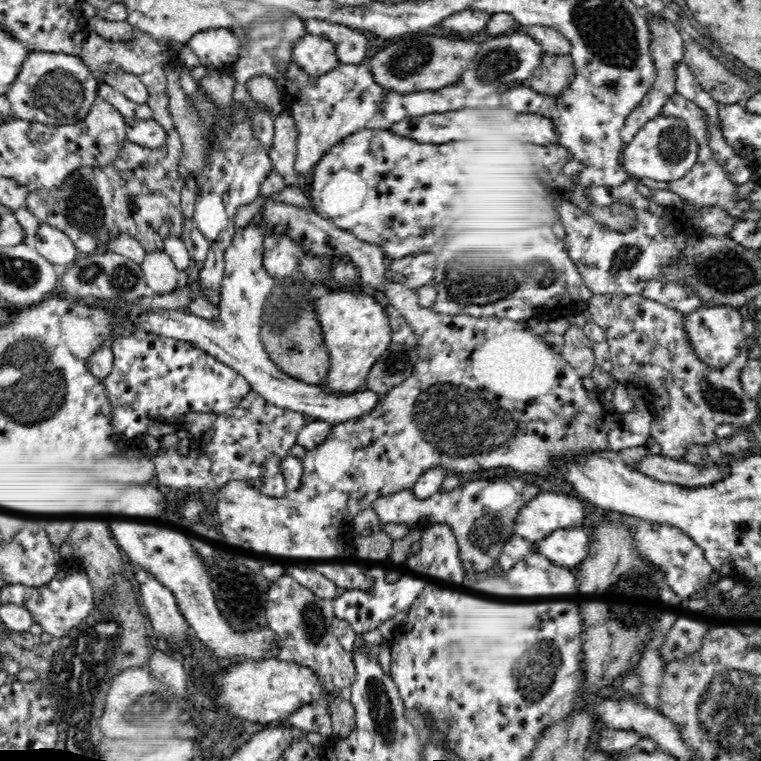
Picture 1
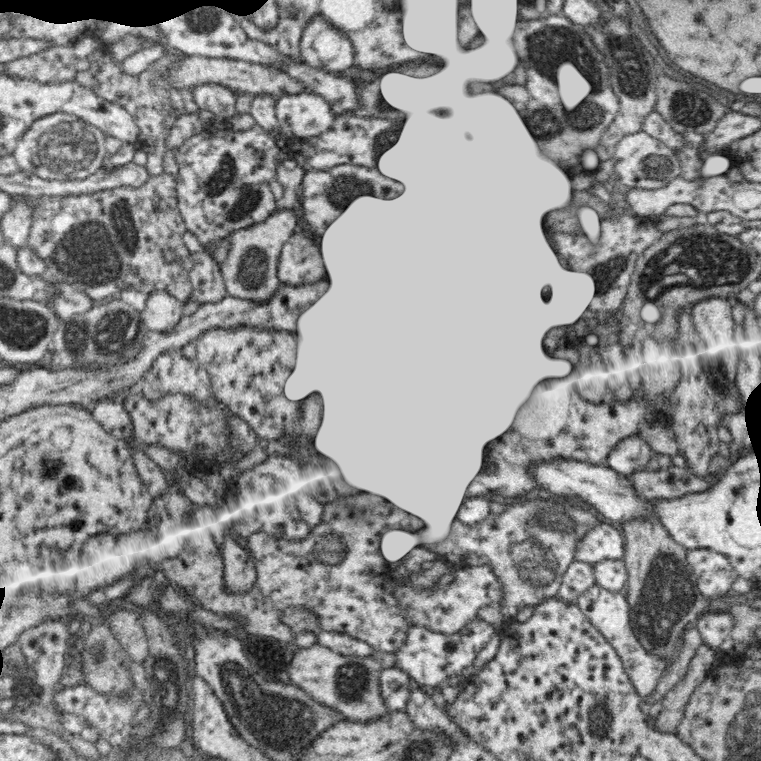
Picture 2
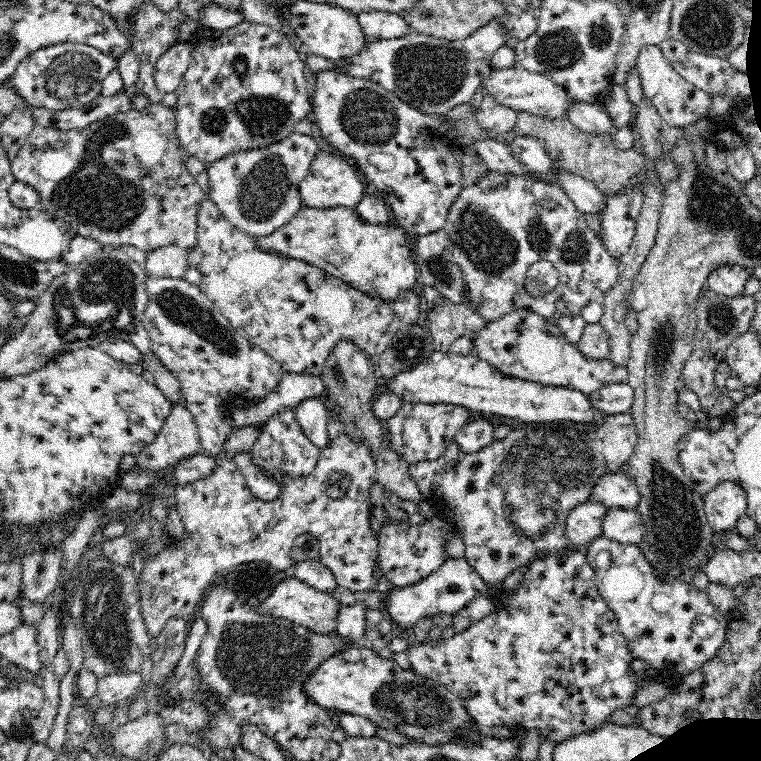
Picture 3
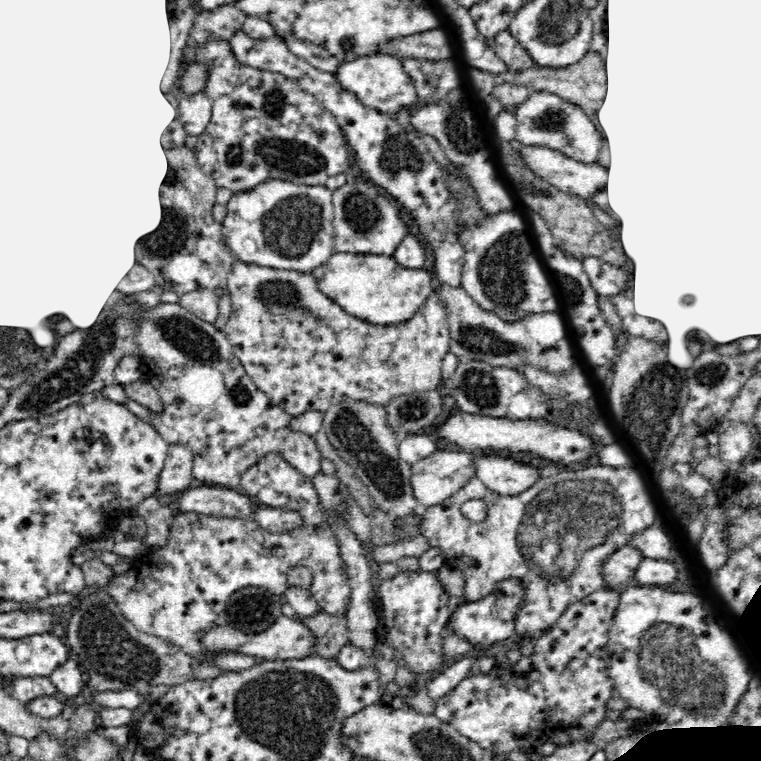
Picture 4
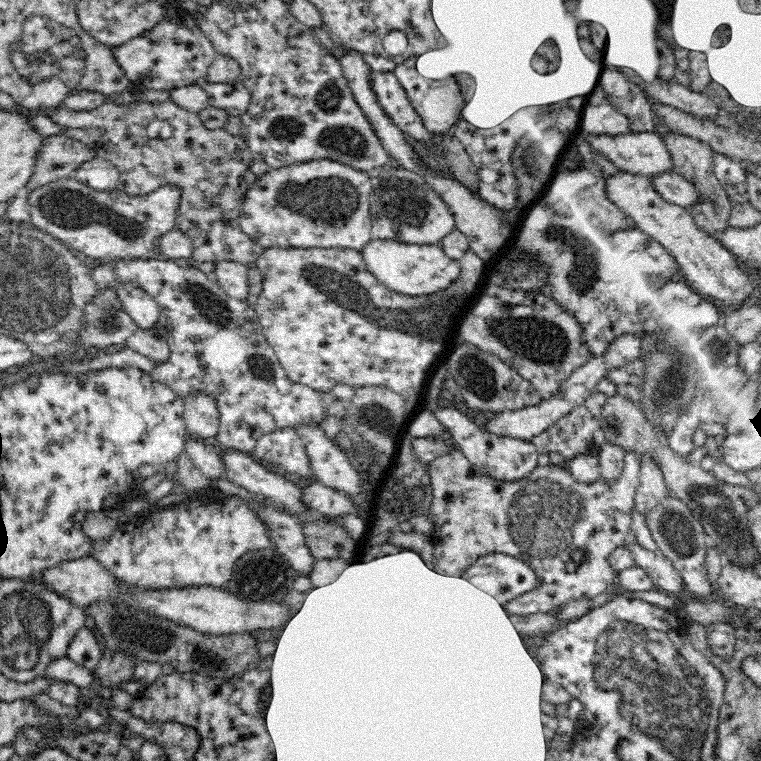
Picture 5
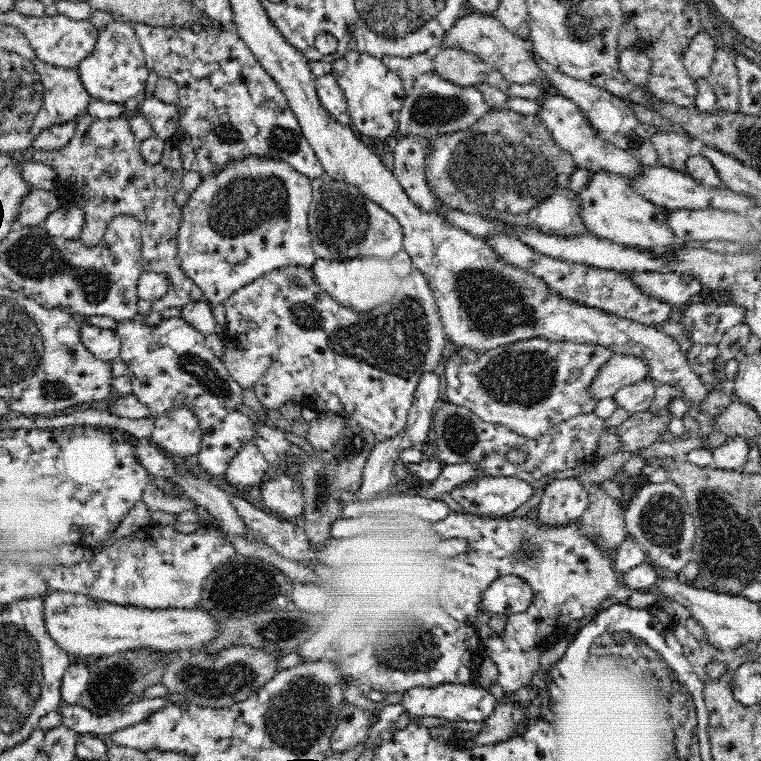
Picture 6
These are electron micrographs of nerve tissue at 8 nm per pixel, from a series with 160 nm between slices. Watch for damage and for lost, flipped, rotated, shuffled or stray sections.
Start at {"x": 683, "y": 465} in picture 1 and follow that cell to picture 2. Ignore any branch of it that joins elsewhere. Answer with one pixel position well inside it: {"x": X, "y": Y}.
{"x": 674, "y": 484}

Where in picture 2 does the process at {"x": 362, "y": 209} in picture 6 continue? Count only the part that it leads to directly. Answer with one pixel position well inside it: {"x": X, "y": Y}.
{"x": 303, "y": 261}

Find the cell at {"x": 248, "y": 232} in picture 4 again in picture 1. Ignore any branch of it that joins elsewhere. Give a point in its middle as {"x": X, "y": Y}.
{"x": 235, "y": 338}

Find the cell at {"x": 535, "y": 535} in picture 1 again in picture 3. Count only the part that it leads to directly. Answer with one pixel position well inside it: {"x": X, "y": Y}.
{"x": 618, "y": 491}

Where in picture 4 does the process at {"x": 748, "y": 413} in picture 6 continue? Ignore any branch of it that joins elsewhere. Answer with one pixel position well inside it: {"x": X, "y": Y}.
{"x": 744, "y": 407}

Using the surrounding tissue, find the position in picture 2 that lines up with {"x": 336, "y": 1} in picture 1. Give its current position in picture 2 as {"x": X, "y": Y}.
{"x": 315, "y": 59}

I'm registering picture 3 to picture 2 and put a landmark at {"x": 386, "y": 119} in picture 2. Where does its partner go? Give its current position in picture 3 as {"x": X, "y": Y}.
{"x": 409, "y": 42}

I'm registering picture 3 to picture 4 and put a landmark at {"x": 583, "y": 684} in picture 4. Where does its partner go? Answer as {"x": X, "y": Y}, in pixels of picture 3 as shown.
{"x": 576, "y": 651}

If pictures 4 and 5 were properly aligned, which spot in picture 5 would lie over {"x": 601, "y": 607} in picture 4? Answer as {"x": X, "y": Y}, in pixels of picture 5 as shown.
{"x": 579, "y": 600}

